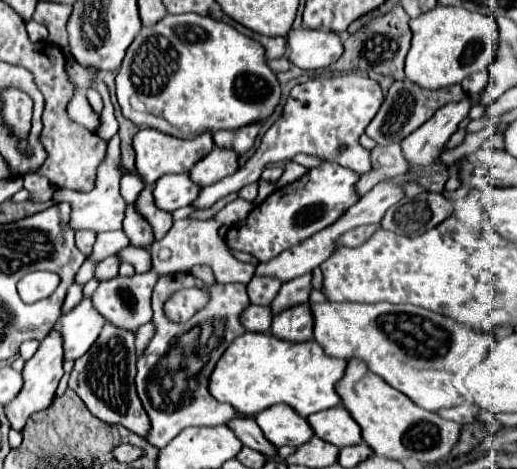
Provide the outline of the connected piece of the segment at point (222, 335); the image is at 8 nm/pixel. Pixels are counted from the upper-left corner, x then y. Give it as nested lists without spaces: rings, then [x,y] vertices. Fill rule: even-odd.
[[[188,272],[168,274],[158,280],[152,294],[154,338],[148,342],[146,350],[142,352],[142,356],[138,356],[136,362],[136,390],[150,418],[150,430],[146,440],[154,448],[164,448],[180,430],[188,426],[218,426],[238,416],[238,412],[230,404],[218,402],[208,392],[208,378],[230,342],[244,332],[238,318],[240,312],[250,304],[246,284],[214,284],[210,288],[208,306],[200,310],[192,320],[184,324],[168,322],[162,304],[176,290],[190,286],[202,286],[202,282],[198,278],[192,278],[192,274]]]

